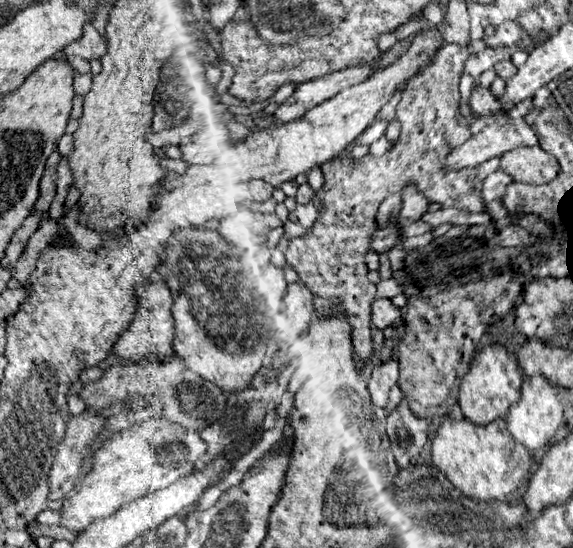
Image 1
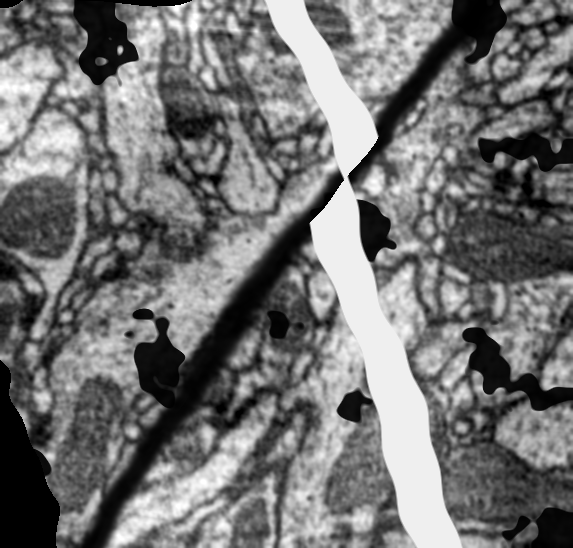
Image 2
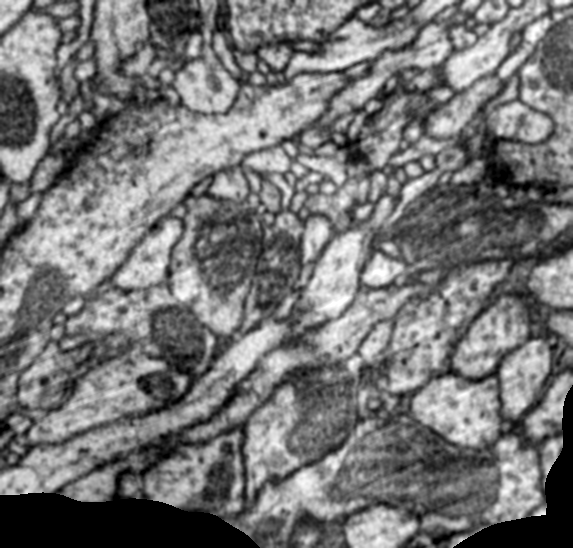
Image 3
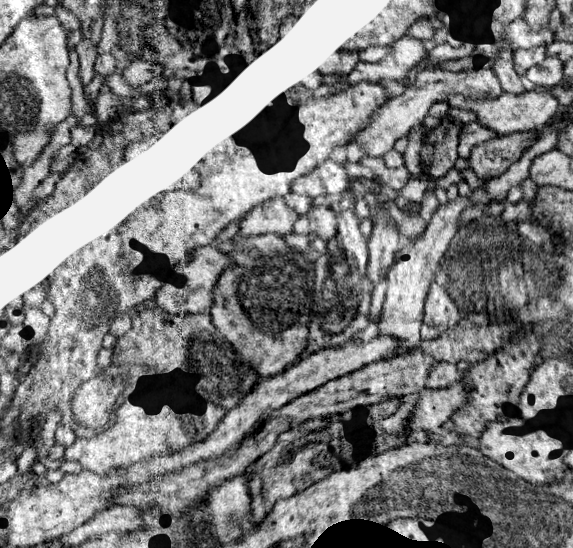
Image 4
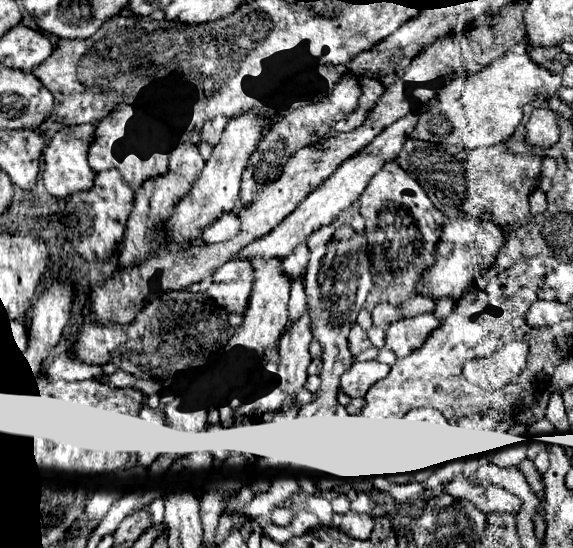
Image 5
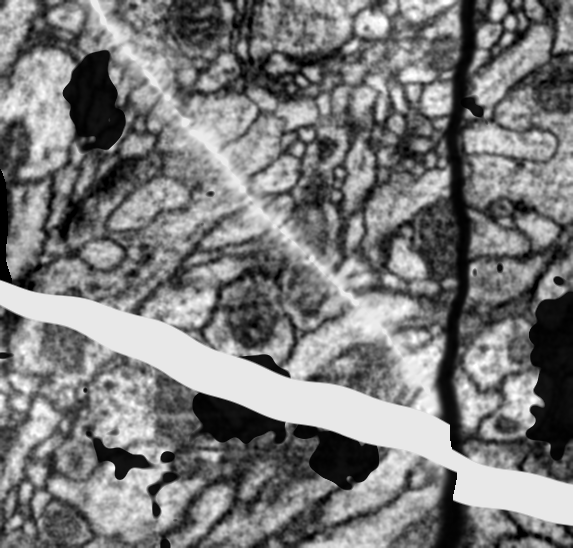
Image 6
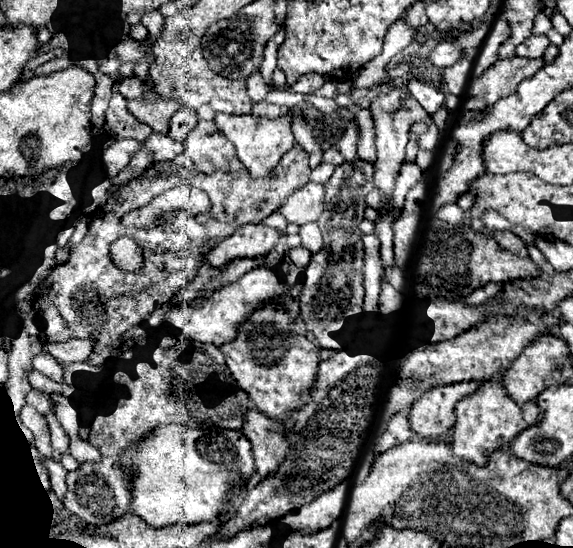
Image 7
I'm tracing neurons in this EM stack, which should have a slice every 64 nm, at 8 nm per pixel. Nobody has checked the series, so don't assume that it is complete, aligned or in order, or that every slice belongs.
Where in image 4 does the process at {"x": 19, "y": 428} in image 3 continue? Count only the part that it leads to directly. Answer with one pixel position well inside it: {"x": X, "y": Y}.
{"x": 64, "y": 435}

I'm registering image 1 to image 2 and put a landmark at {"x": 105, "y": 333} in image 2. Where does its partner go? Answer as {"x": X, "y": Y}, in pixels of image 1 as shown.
{"x": 46, "y": 301}

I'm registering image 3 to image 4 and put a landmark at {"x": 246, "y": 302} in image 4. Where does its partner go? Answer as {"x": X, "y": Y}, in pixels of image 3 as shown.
{"x": 203, "y": 267}

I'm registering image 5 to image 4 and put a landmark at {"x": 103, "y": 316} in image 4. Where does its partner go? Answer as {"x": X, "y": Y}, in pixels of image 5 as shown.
{"x": 556, "y": 208}

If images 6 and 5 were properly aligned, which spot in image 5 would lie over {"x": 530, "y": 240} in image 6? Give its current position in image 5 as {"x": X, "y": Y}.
{"x": 84, "y": 352}

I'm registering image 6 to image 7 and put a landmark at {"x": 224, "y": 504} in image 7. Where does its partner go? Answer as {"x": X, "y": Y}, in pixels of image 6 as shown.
{"x": 200, "y": 520}

